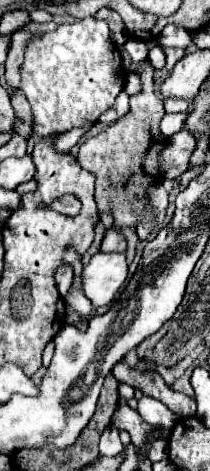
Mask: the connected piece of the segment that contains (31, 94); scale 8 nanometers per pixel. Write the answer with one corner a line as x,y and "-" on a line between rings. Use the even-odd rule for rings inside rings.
94,16
78,20
74,24
60,24
54,32
46,32
28,44
24,64
22,64
22,92
26,94
34,112
34,132
38,136
62,134
72,128
80,128
86,122
96,124
100,114
104,114
124,90
126,70
122,64
120,50
110,40
108,24
96,20

